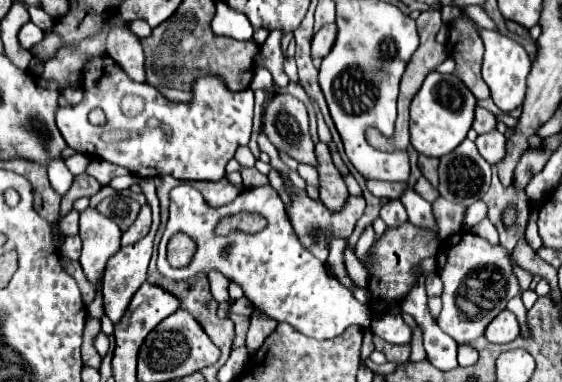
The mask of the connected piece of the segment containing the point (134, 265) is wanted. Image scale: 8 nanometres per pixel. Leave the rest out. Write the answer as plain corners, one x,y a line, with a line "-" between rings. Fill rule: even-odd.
142,179
140,187
144,189
144,195
148,199
148,205
152,209
152,229
150,233
136,241
134,245
128,245
128,247
122,247
118,253
114,253
108,263
106,263
106,273
104,273
104,313
108,315
108,319
112,323
118,323
120,317
124,315
132,295
138,291
138,287
146,281
146,271
148,271
148,263
150,263
150,257
152,257
152,243
154,243
154,235
156,235
156,229
160,225
160,207
158,207
158,197
156,197
156,187
152,183
152,179

